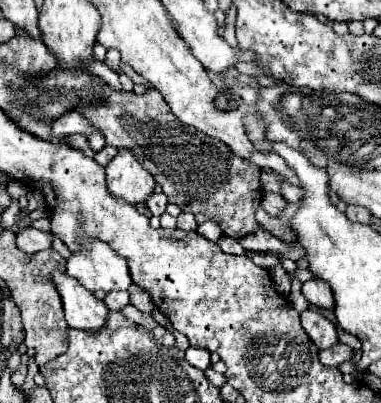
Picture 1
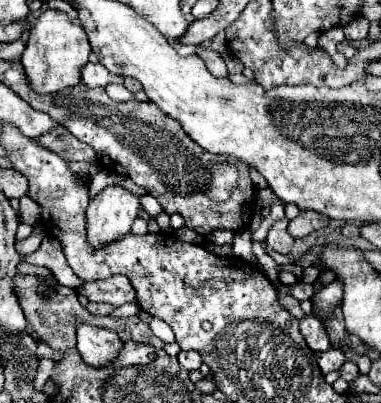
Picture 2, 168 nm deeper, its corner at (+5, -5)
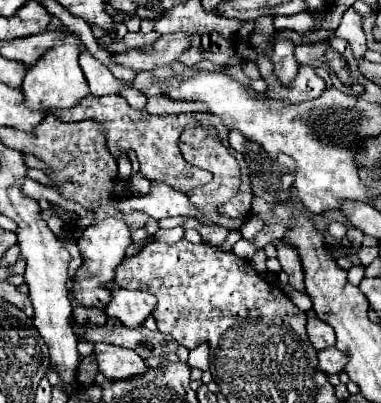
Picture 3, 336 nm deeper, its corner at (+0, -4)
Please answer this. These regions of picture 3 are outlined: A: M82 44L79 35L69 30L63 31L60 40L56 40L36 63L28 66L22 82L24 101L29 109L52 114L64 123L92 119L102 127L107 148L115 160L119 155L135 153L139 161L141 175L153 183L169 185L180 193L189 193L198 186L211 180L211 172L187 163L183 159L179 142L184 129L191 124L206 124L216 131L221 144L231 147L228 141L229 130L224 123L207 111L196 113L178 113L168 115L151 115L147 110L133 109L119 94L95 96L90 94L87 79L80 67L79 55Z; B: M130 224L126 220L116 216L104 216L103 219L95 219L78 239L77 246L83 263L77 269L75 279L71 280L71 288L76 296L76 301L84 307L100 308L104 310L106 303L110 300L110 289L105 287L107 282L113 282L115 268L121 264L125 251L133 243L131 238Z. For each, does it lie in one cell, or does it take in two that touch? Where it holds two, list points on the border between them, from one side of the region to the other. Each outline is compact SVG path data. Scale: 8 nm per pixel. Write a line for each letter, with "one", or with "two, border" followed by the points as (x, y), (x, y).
A: two, border (90, 94), (83, 96), (73, 106), (53, 106), (44, 112)
B: one

